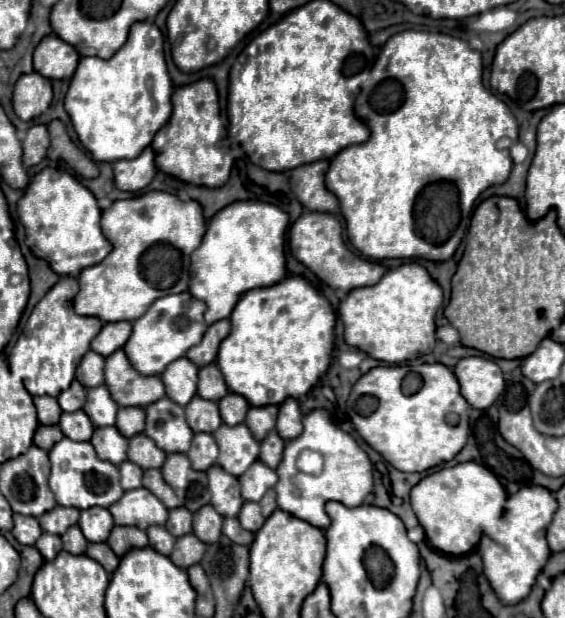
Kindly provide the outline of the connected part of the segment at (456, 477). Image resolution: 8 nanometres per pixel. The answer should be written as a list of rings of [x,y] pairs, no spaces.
[[[463,462],[451,468],[441,468],[425,476],[411,490],[411,506],[429,542],[439,552],[451,556],[461,556],[477,548],[479,538],[483,534],[483,522],[499,520],[499,516],[503,514],[505,500],[507,492],[497,480],[497,476],[477,462]]]

